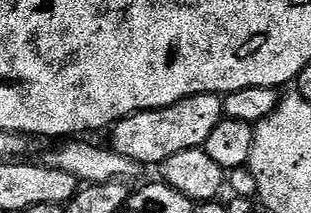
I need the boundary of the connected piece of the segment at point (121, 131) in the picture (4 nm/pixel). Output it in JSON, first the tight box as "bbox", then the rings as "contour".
{"bbox":[113,95,223,165],"contour":[[[193,95],[174,103],[171,107],[159,107],[156,111],[138,111],[115,123],[113,150],[143,165],[160,165],[176,153],[184,153],[193,147],[201,148],[208,141],[212,129],[223,119],[223,100],[217,95]]]}

